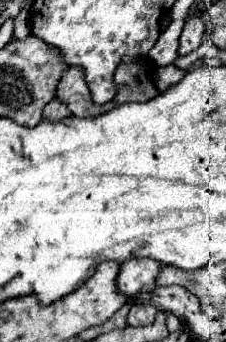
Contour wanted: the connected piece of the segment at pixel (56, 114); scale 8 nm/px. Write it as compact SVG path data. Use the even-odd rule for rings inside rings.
M56 97L44 107L44 119L52 119L52 121L60 121L60 119L64 119L66 115L70 115L70 111L68 111L68 107L62 103L62 101L58 101Z

